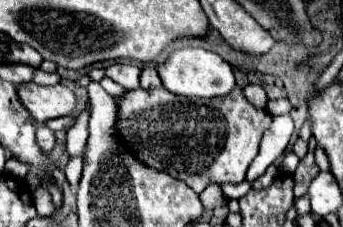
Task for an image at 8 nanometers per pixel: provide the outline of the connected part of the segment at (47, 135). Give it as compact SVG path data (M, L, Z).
M37 125L37 145L41 145L41 149L43 149L43 153L49 153L51 149L53 149L53 145L55 145L55 135L53 135L53 131L49 129L49 127L45 127L45 125Z

